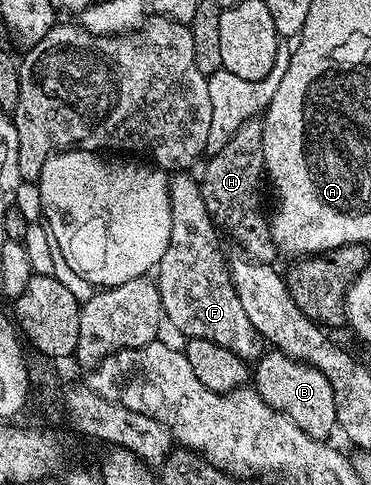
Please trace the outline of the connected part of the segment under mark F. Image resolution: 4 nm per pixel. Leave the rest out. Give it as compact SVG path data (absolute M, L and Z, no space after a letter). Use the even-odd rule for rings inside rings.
M186 172L169 177L168 191L171 204L170 244L163 253L156 270L160 303L165 319L183 337L204 339L221 344L247 362L259 359L262 354L260 333L250 323L233 286L231 269L220 250L218 228L212 220L201 194L200 183Z

